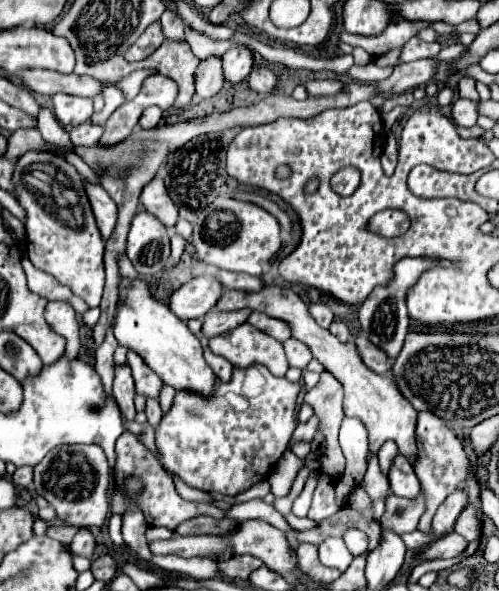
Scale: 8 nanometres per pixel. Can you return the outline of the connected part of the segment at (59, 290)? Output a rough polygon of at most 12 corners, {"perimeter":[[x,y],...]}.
{"perimeter":[[22,259],[32,293],[48,301],[70,301],[78,315],[88,305],[50,273]]}

